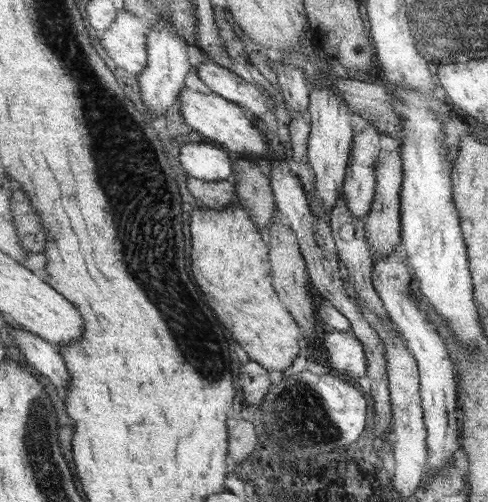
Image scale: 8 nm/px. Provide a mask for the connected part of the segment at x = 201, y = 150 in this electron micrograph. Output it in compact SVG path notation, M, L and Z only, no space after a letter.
M211 142L186 143L180 161L188 175L204 181L226 181L232 178L235 156Z

